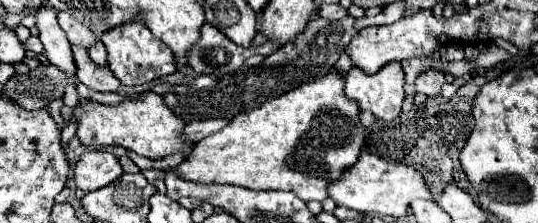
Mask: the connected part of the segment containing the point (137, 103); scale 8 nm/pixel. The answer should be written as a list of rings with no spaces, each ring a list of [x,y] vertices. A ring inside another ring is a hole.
[[[153,91],[129,95],[117,105],[105,105],[95,99],[79,99],[77,107],[73,109],[73,119],[77,123],[77,139],[81,141],[81,145],[89,149],[113,145],[113,147],[123,147],[127,151],[135,151],[137,155],[149,159],[163,159],[177,151],[189,157],[193,149],[193,143],[181,139],[181,131],[185,123],[177,119],[175,113]]]

